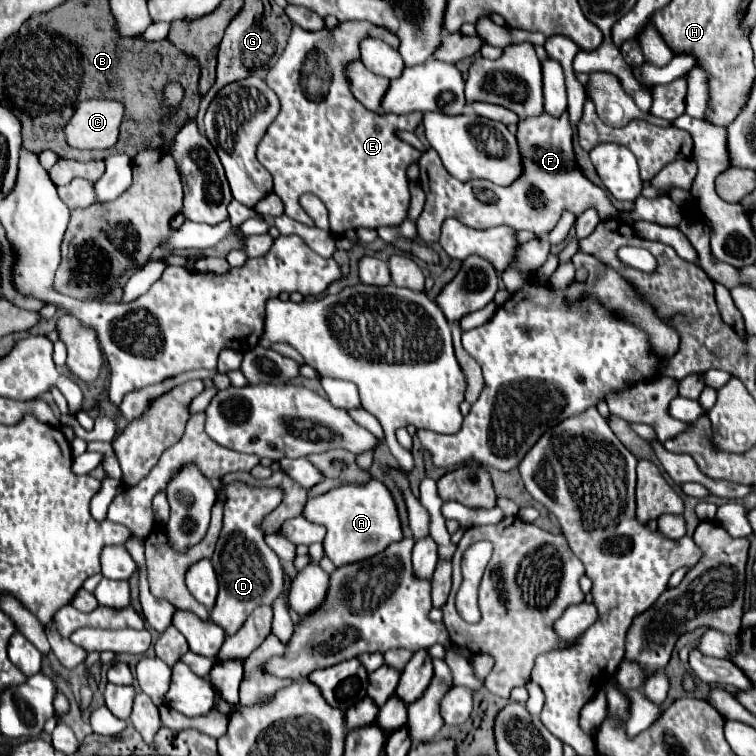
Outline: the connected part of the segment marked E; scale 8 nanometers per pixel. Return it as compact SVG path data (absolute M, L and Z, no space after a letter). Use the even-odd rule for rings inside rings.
M346 21L334 29L322 29L316 33L294 25L286 51L266 75L266 83L280 97L282 109L262 137L256 157L274 177L274 193L284 201L284 213L314 227L314 221L298 203L302 193L314 193L328 207L330 233L336 237L344 237L346 231L356 231L360 227L398 227L408 217L410 205L406 169L420 159L420 151L402 141L396 131L416 131L422 123L422 113L376 115L370 113L350 91L346 63L360 59L358 45L370 33L382 33L382 41L390 43L394 49L400 45L394 33L366 21ZM312 49L322 53L316 53L316 59L326 59L328 65L332 65L332 85L320 101L310 101L300 89L300 67ZM328 107L348 109L352 119L350 133L342 135L332 127L326 117Z

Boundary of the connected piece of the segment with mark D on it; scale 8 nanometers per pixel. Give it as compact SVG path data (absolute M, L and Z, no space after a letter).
M242 481L214 483L216 493L224 497L224 521L222 533L212 555L212 565L218 575L220 593L210 615L214 623L226 629L226 635L234 635L236 629L248 619L248 615L262 603L272 603L284 589L284 571L278 555L266 545L260 529L264 517L272 513L284 499L280 487L252 487Z

